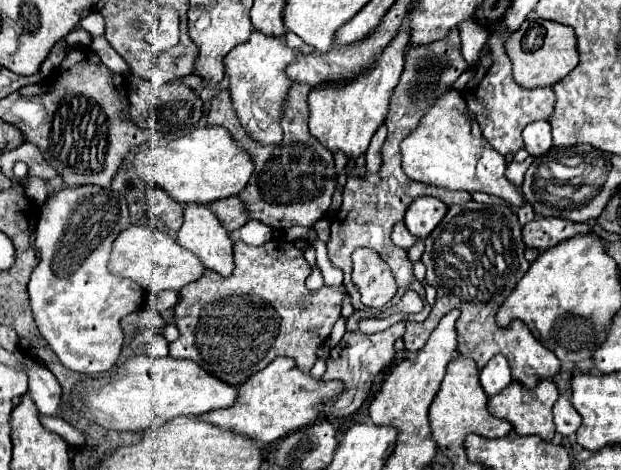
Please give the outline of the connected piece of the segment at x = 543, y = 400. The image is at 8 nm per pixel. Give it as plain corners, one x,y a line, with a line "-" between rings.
541,380
541,384
537,384
537,388
533,388
533,392
521,392
521,388
517,388
517,384
509,384
505,390
501,390
497,396
493,396
489,400
487,408
493,416
507,420
519,436
537,434
545,442
551,442
555,436
555,424
553,424
551,408
553,408
557,398
559,398
557,386
555,386
555,382
549,382
549,380

